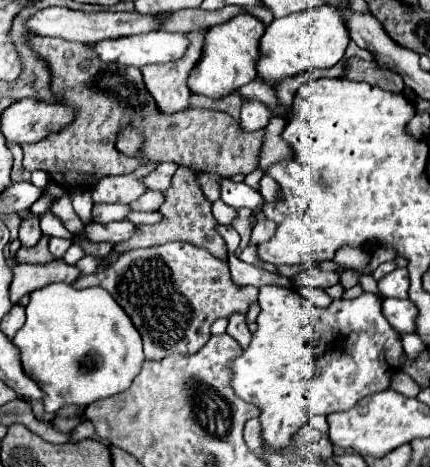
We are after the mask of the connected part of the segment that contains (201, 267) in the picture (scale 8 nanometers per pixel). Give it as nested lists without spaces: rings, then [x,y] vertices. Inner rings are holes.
[[[168,242],[164,246],[124,252],[110,266],[96,274],[80,276],[72,286],[80,290],[90,286],[108,290],[142,334],[146,360],[162,360],[172,354],[196,354],[210,340],[214,320],[246,314],[250,304],[258,300],[258,288],[240,288],[230,280],[228,262],[186,242]]]

